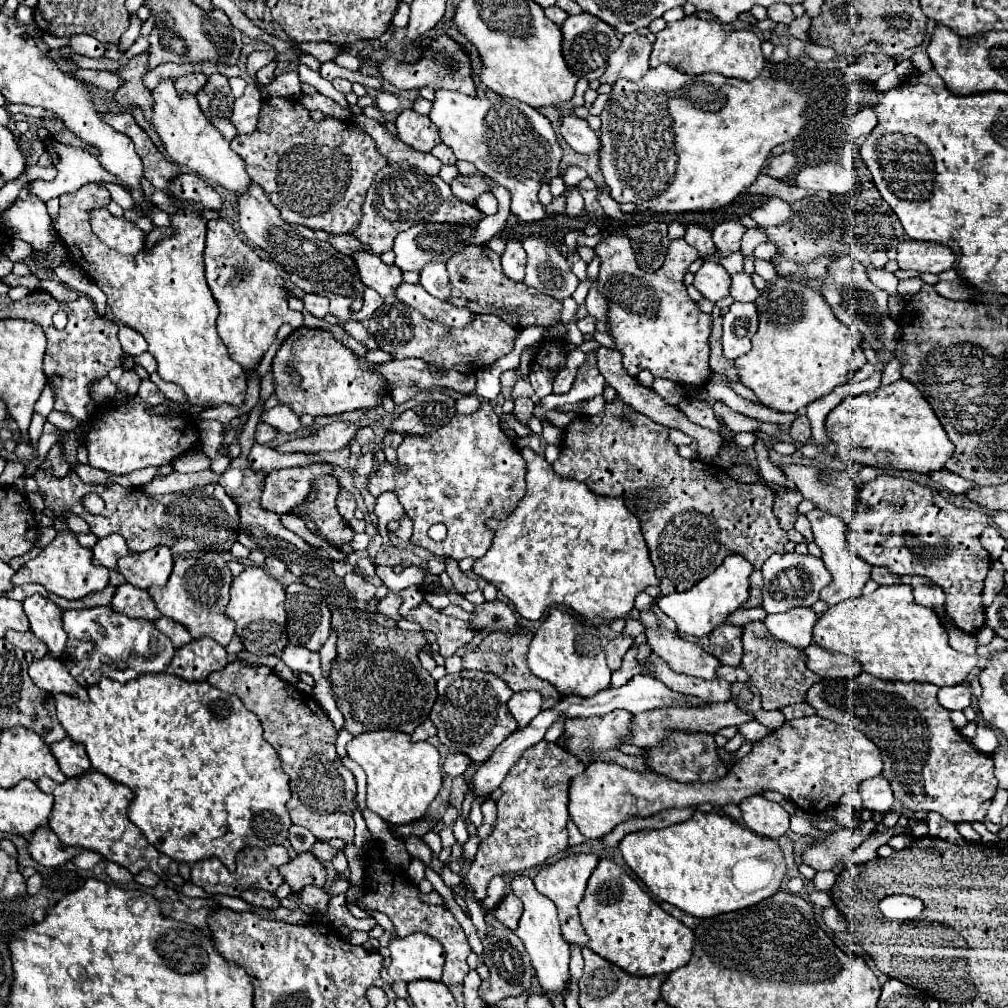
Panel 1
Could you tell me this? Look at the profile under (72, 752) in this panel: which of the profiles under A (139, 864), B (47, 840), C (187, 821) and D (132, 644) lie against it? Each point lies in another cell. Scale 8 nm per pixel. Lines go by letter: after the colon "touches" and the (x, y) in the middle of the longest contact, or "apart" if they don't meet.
A: touches (78, 774)
B: apart
C: touches (84, 748)
D: apart

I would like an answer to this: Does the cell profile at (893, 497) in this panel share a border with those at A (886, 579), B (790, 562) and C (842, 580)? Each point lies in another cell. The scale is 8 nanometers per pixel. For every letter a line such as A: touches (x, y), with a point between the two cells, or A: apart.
A: touches (888, 569)
B: apart
C: touches (853, 549)

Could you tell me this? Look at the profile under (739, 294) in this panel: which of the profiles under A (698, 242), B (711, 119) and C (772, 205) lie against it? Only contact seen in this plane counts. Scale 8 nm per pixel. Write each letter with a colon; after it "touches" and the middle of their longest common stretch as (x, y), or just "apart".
A: apart
B: apart
C: apart

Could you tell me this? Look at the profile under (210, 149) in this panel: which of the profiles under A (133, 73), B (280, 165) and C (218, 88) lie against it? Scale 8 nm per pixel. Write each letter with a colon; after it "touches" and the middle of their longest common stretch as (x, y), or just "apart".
A: touches (154, 105)
B: touches (242, 160)
C: touches (210, 121)

